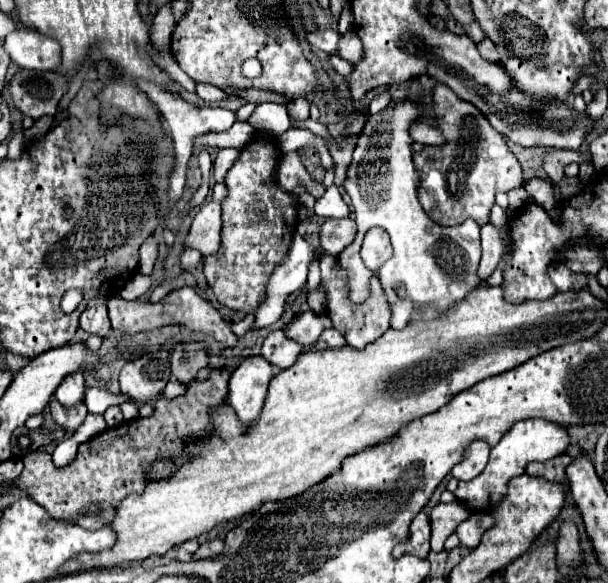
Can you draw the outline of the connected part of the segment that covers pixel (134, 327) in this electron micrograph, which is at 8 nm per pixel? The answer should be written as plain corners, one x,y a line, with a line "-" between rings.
188,286
172,290
164,300
160,300
156,304
150,304
146,300
144,302
142,300
128,302
124,298
110,298
108,300
108,314
110,314
112,328
122,330
122,332
146,332
146,330
154,330
154,328
160,328
160,326
166,326
166,324
178,324
178,326
184,326
192,332
210,334
224,348
238,344
238,336
232,332
230,324
222,318
220,310
216,310
210,302
206,302
202,296
198,296

